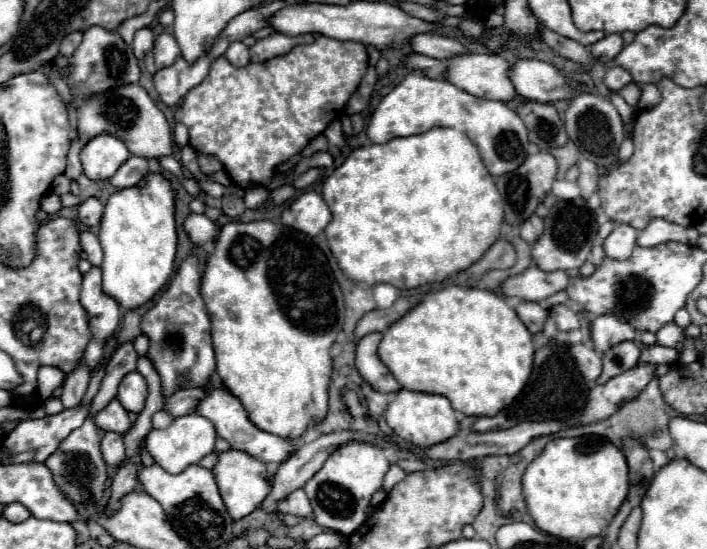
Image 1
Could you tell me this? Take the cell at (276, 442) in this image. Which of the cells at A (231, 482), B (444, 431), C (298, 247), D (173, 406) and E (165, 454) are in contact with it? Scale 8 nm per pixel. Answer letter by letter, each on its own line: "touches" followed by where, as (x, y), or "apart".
A: touches (252, 455)
B: apart
C: touches (252, 421)
D: touches (201, 399)
E: touches (210, 421)

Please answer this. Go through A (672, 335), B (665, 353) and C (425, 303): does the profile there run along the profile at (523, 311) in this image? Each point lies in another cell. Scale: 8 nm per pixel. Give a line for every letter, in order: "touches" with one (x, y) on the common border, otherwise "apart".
A: apart
B: apart
C: touches (522, 322)

